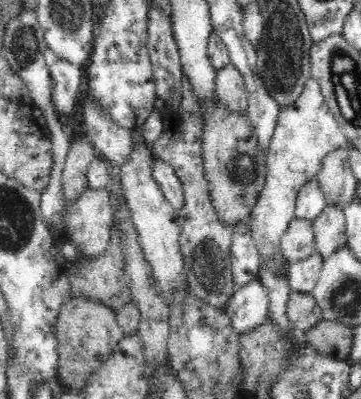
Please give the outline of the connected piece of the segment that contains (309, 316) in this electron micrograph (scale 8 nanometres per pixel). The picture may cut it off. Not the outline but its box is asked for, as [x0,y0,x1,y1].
[287,291,323,332]

